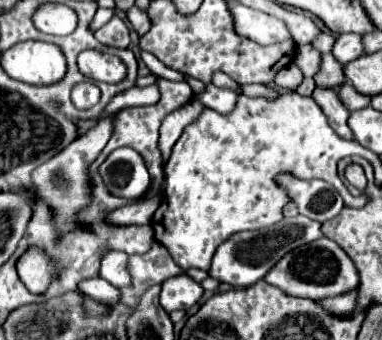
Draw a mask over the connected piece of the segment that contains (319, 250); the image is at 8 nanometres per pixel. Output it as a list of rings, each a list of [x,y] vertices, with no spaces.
[[[321,237],[313,243],[307,243],[295,251],[289,251],[287,255],[283,255],[277,261],[277,265],[263,277],[263,281],[283,289],[287,295],[309,297],[309,299],[337,297],[337,295],[353,291],[359,285],[359,277],[355,275],[353,261],[343,253],[343,249],[335,241],[331,241],[327,237]]]

